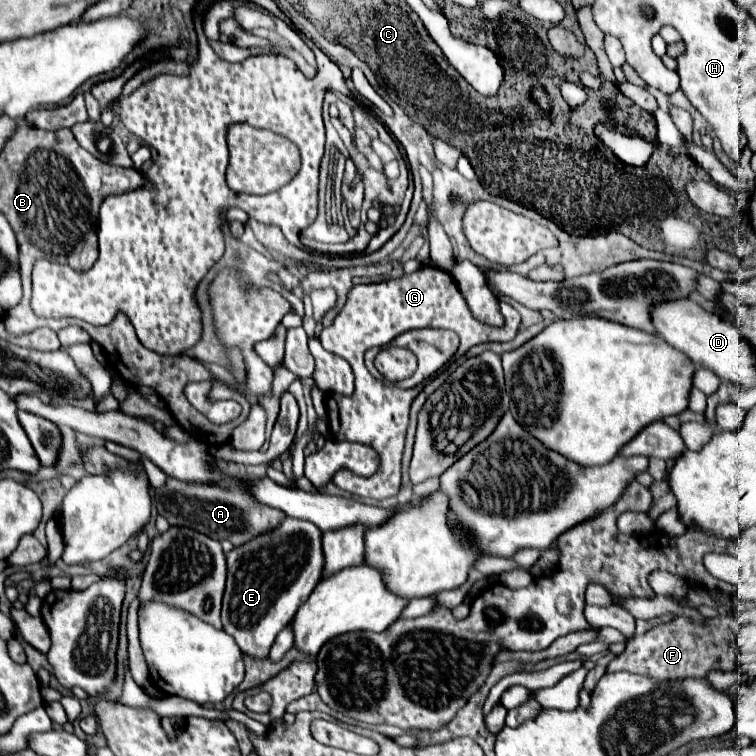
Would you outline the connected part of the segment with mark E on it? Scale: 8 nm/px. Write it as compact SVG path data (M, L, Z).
M286 518L280 528L226 554L228 582L222 604L222 624L244 654L266 658L276 634L288 626L296 608L312 594L312 588L320 582L324 560L320 556L320 540L322 532L316 524Z

